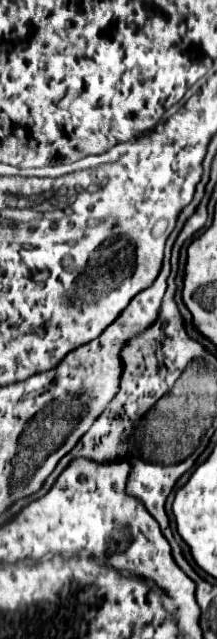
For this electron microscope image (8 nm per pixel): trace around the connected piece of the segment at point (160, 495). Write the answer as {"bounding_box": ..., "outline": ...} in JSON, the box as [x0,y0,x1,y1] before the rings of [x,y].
{"bounding_box":[127,463,193,529],"outline":[[[149,463],[147,469],[131,469],[127,491],[129,495],[141,499],[147,511],[159,521],[161,529],[171,529],[169,517],[165,513],[165,503],[169,493],[173,491],[177,479],[191,467],[193,463],[177,463],[177,465],[157,465]]]}

